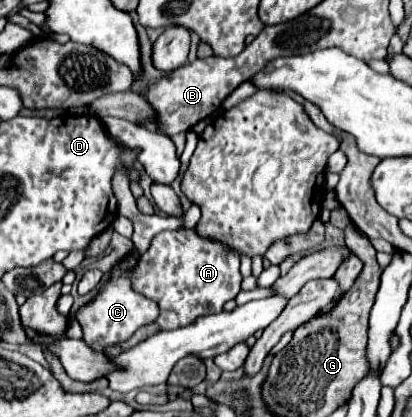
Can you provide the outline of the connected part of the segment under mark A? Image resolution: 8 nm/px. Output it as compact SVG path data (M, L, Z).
M186 229L186 231L162 231L152 239L150 249L138 259L134 267L134 287L136 291L148 295L154 299L160 307L160 319L156 323L166 331L188 327L194 323L200 315L212 315L216 311L222 311L224 303L234 299L240 291L242 275L240 275L240 255L226 247L220 241L200 237L196 229Z

